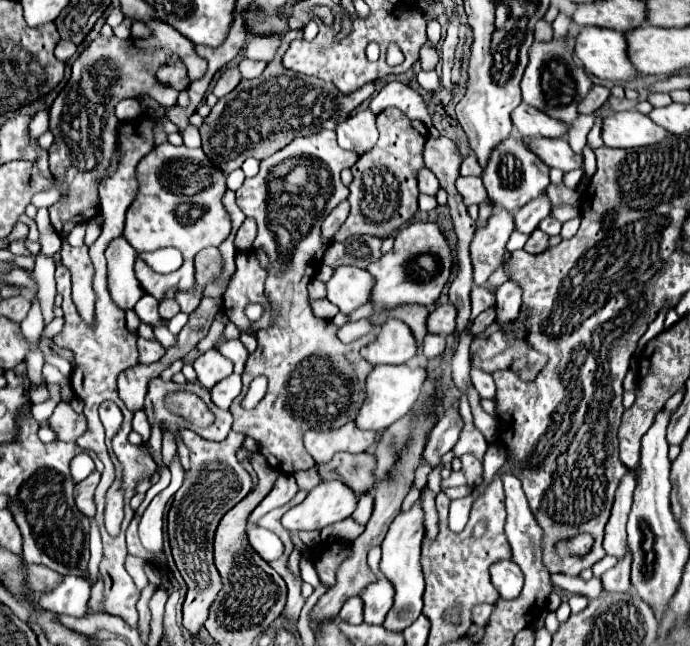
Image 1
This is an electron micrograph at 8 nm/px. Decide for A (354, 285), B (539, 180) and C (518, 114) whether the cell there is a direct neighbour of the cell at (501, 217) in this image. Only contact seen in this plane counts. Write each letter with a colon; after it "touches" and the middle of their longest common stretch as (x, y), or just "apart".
A: apart
B: touches (505, 209)
C: apart

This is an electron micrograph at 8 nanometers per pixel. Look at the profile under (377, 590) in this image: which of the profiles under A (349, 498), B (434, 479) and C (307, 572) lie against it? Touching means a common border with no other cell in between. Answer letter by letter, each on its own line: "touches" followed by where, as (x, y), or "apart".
A: apart
B: apart
C: apart

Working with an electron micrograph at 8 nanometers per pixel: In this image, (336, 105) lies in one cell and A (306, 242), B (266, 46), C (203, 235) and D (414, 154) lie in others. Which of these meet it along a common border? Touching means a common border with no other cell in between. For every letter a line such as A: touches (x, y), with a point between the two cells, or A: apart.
A: touches (297, 137)
B: touches (278, 50)
C: touches (212, 162)
D: apart

